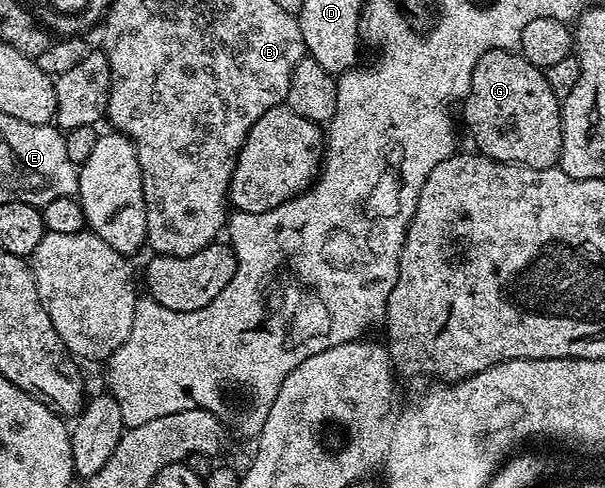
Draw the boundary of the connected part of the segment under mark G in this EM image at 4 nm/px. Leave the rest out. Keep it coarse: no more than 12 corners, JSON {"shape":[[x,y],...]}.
{"shape":[[489,48],[463,117],[480,156],[558,164],[560,96],[518,50]]}

